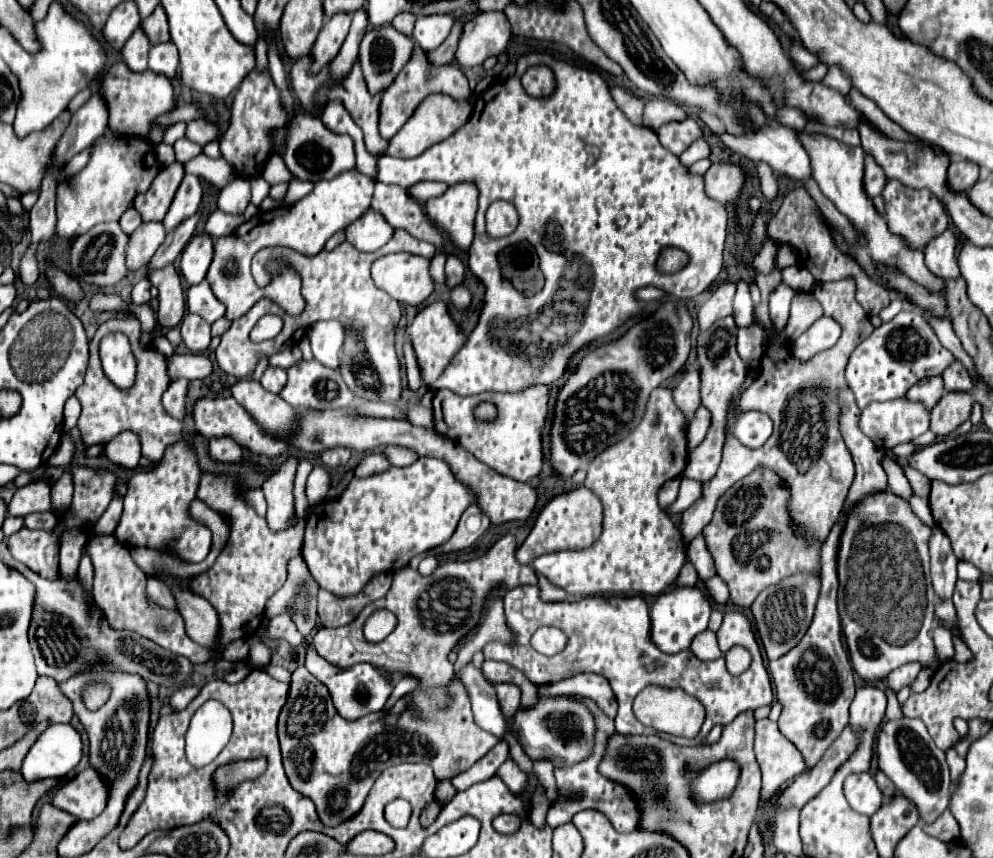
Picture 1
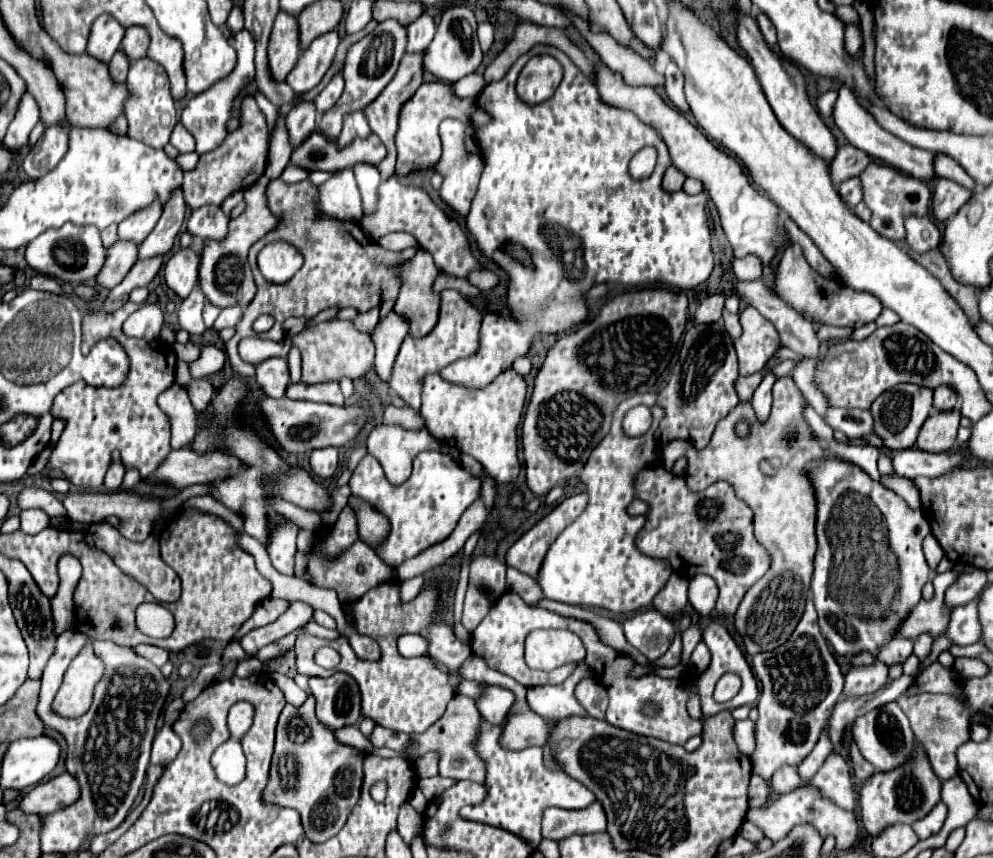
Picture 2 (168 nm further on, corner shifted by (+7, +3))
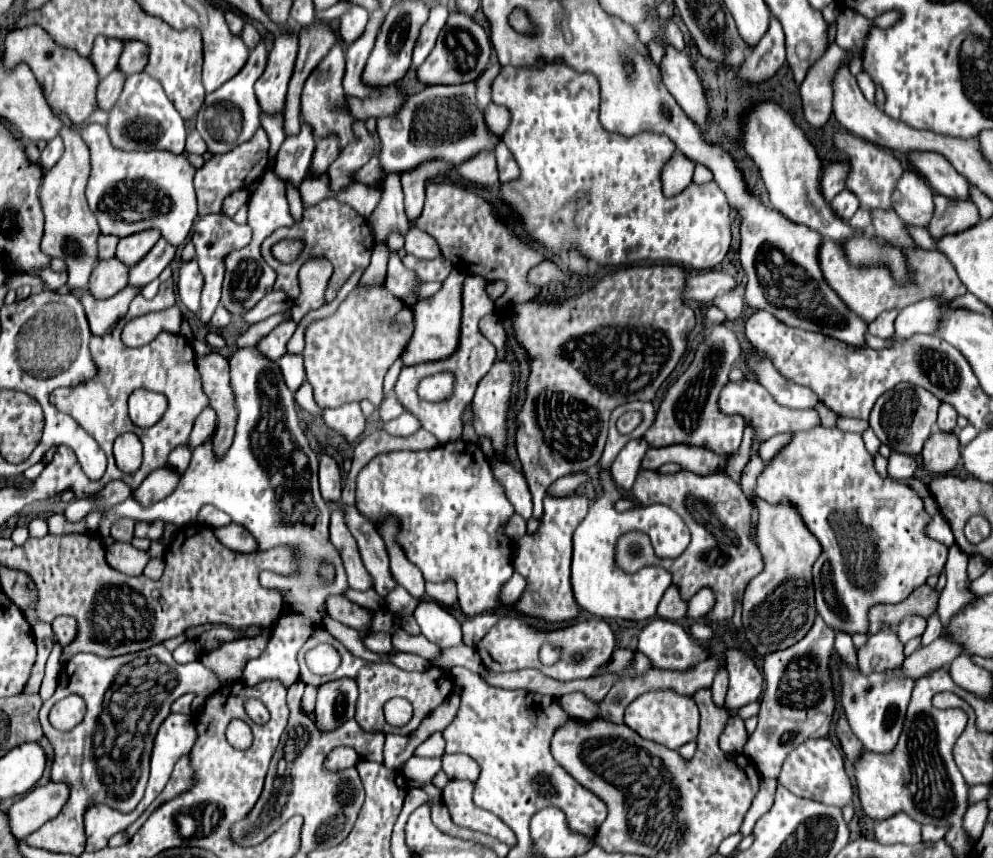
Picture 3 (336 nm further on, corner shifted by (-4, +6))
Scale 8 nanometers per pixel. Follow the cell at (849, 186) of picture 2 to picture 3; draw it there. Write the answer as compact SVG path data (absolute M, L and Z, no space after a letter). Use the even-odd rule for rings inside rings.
M844 189L842 193L838 193L838 195L832 199L832 207L834 207L834 211L838 211L838 215L842 215L842 219L848 221L848 219L858 211L860 201L858 201L858 197L856 197L852 191Z

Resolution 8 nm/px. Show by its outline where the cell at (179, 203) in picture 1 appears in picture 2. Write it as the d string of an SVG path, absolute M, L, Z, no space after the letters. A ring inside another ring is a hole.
M175 190L175 194L171 196L171 202L165 206L155 230L145 238L143 244L139 244L139 252L137 252L139 260L169 254L169 250L173 248L175 236L179 234L179 230L185 222L185 210L187 210L187 206L183 200L183 192Z

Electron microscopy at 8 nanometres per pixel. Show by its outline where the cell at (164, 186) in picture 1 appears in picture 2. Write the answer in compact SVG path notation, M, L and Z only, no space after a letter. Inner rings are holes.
M159 202L151 204L145 210L139 210L137 214L131 214L129 218L125 218L119 228L117 228L117 238L119 240L129 240L129 242L143 242L147 238L147 234L151 234L151 230L155 228L157 220L161 214L161 206Z

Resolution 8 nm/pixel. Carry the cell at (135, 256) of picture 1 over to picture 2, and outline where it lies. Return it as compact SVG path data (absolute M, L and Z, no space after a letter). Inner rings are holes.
M115 242L109 250L107 250L107 258L103 264L103 270L99 270L99 274L95 276L97 284L101 288L115 288L119 282L123 282L123 278L127 276L127 272L131 270L131 266L137 262L137 244L133 242Z

